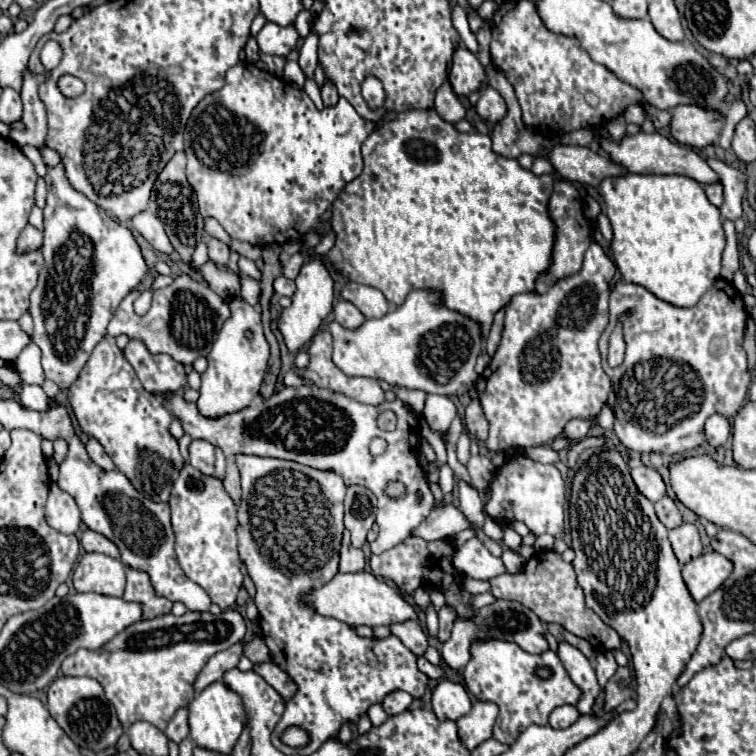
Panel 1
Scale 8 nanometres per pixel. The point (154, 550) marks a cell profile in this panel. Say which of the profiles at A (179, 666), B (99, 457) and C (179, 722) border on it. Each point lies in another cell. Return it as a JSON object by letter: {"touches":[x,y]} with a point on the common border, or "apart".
{"A":{"touches":[198,610]},"B":{"touches":[95,462]},"C":"apart"}

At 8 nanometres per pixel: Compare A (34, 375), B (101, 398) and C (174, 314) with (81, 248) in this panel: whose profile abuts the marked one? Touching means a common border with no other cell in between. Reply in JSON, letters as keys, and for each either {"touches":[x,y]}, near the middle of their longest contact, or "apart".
{"A":{"touches":[40,357]},"B":{"touches":[86,361]},"C":{"touches":[114,313]}}

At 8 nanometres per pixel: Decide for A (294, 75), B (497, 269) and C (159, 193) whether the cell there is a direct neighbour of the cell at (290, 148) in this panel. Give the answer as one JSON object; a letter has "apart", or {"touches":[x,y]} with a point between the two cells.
{"A":{"touches":[291,84]},"B":{"touches":[362,168]},"C":{"touches":[191,186]}}

